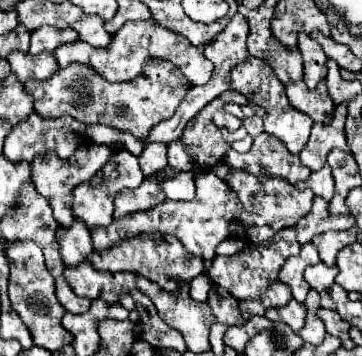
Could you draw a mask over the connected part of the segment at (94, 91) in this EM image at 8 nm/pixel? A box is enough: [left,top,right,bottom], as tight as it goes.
[25,59,189,143]

